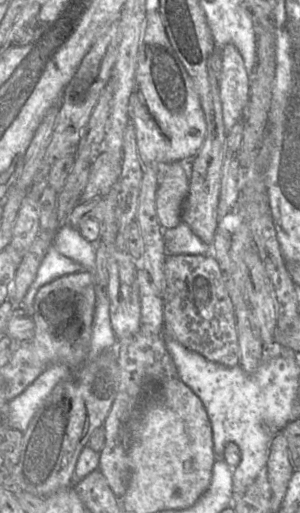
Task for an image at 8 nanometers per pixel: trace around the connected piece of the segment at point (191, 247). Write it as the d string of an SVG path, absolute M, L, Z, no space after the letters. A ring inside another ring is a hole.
M182 220L176 227L164 229L163 239L167 254L211 256L209 245L196 236Z

